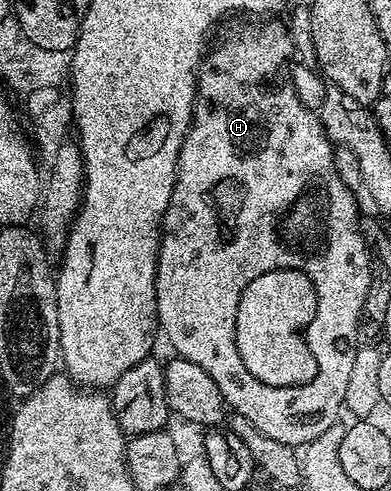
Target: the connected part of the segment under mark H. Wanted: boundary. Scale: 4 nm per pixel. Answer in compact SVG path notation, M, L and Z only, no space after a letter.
M266 18L263 20L266 20L263 24L227 23L225 27L221 29L221 32L223 32L222 37L218 40L218 45L216 45L215 48L213 45L213 47L207 51L206 55L202 58L202 63L198 66L196 83L194 85L194 113L190 119L188 134L180 146L178 163L174 170L172 198L168 198L168 210L164 214L160 225L158 273L154 279L156 282L156 306L158 307L158 326L161 335L166 335L167 342L178 351L175 353L177 353L181 359L187 360L188 362L196 362L196 366L200 366L200 370L204 370L205 373L208 374L208 378L212 378L212 382L216 382L216 386L220 386L220 394L226 399L227 405L229 405L237 415L248 418L248 422L252 422L252 426L256 426L256 430L268 434L268 438L276 438L276 442L305 446L313 442L320 434L324 434L324 430L328 430L328 426L339 423L340 417L338 417L338 411L341 413L344 408L344 390L348 387L348 377L352 374L352 358L360 346L358 339L358 322L362 319L362 307L366 301L368 286L370 285L370 255L366 253L366 243L362 237L358 203L356 203L354 196L348 190L348 186L344 186L344 182L340 182L340 174L336 174L334 144L322 128L319 113L315 111L315 109L313 112L312 109L305 108L305 106L302 105L302 100L298 97L298 92L294 89L293 82L290 81L290 59L294 56L294 40L290 37L289 30L278 21L281 19Z

